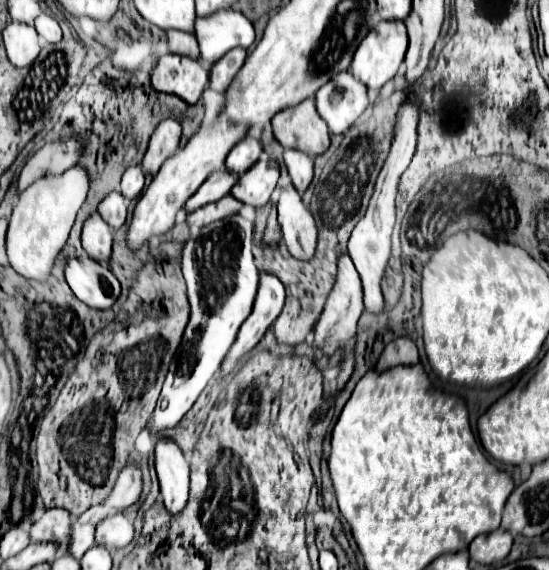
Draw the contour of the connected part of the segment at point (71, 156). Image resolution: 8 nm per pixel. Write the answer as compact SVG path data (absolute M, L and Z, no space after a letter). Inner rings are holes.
M74 138L72 142L62 146L46 144L44 148L40 148L20 172L16 196L20 196L38 178L44 178L46 174L62 174L62 170L68 170L70 166L74 166L78 160L78 150L80 150L80 142Z

